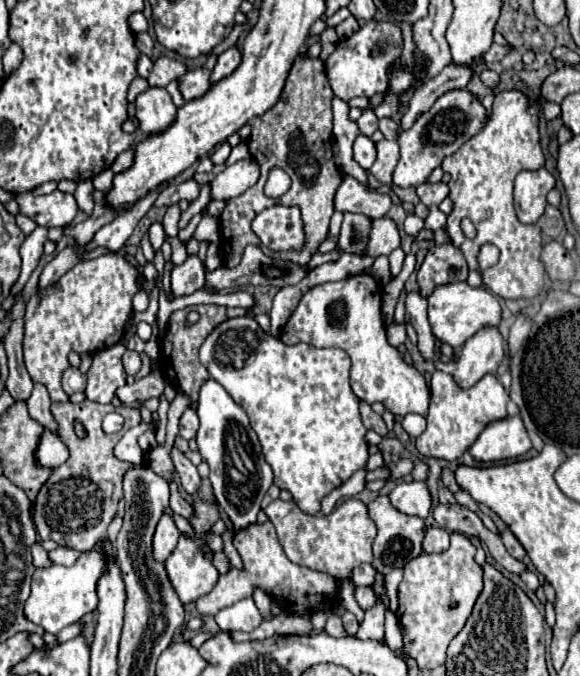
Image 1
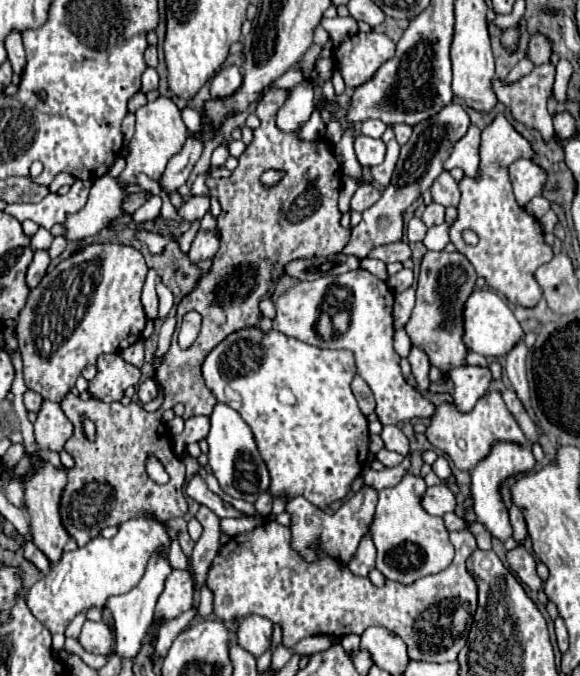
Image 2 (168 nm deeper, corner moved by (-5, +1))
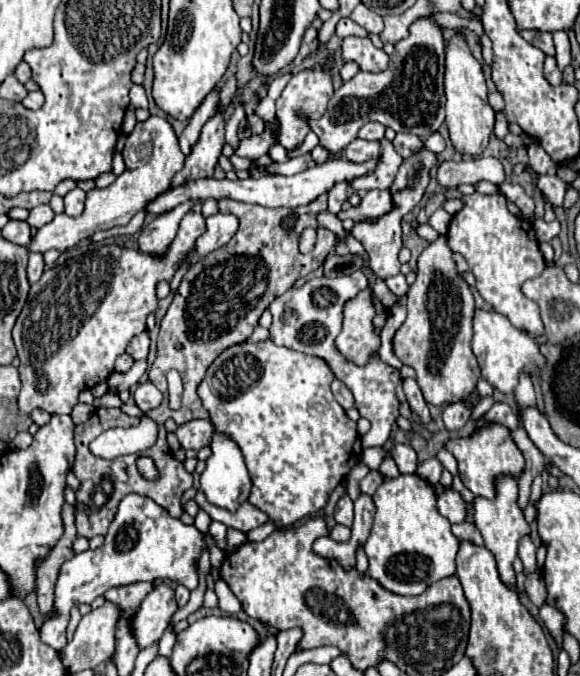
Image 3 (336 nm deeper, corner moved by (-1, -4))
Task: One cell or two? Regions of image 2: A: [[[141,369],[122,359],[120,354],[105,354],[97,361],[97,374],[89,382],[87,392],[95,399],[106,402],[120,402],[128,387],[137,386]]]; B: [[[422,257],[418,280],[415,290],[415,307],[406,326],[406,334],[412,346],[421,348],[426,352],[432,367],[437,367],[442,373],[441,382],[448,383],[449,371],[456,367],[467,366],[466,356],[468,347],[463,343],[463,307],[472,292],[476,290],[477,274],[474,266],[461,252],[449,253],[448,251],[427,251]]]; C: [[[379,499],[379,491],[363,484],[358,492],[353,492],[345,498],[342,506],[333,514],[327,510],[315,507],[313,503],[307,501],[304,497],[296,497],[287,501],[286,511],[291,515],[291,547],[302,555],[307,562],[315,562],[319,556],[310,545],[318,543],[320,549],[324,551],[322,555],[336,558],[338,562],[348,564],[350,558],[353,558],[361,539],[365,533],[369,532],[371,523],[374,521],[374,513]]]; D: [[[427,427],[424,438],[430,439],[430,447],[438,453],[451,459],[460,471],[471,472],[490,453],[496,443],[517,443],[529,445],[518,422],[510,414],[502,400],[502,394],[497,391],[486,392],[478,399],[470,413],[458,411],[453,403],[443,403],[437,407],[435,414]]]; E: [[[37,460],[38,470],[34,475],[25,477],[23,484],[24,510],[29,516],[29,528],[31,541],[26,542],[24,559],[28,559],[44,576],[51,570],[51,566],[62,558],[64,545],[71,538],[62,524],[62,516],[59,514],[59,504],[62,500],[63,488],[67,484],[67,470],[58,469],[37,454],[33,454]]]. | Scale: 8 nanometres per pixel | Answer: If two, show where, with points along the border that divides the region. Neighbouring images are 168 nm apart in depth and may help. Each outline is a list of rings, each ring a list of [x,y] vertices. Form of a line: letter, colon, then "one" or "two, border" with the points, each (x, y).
A: one
B: one
C: one
D: one
E: two, border (31, 541), (42, 553), (51, 565)

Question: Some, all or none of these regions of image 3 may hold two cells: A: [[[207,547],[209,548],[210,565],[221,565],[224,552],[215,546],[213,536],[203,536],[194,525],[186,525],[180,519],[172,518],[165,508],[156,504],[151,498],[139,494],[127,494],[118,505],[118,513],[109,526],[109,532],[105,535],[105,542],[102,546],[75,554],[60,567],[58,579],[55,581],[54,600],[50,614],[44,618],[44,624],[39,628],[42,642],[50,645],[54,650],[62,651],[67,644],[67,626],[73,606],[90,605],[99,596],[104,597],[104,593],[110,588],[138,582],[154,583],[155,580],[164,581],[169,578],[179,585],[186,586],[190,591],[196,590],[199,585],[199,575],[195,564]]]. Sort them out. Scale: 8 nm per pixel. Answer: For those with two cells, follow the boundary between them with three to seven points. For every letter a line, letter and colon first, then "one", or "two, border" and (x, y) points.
A: one

